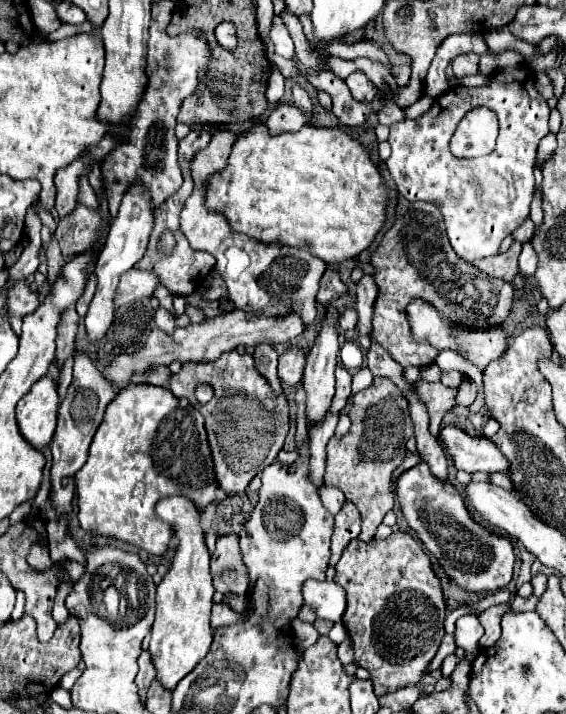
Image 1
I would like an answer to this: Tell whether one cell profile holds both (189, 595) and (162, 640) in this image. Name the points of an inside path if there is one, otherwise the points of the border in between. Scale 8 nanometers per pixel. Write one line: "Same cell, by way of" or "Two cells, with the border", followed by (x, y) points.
Same cell, by way of (183, 621)

